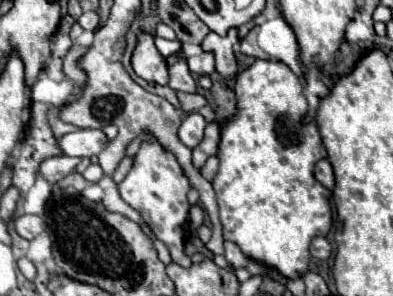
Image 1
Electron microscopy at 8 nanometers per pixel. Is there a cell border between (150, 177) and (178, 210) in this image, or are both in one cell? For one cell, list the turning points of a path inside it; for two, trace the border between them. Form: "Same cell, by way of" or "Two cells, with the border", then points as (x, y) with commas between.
Same cell, by way of (154, 186), (178, 207)

